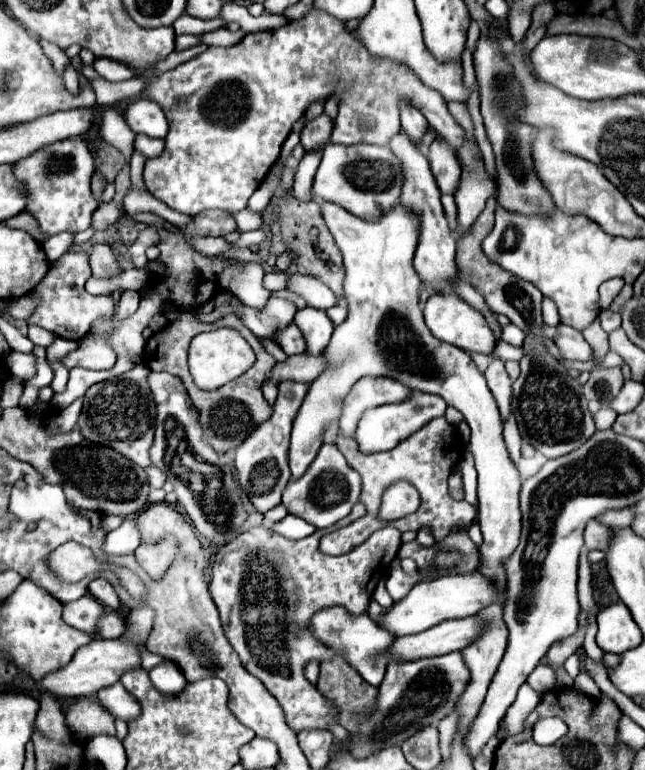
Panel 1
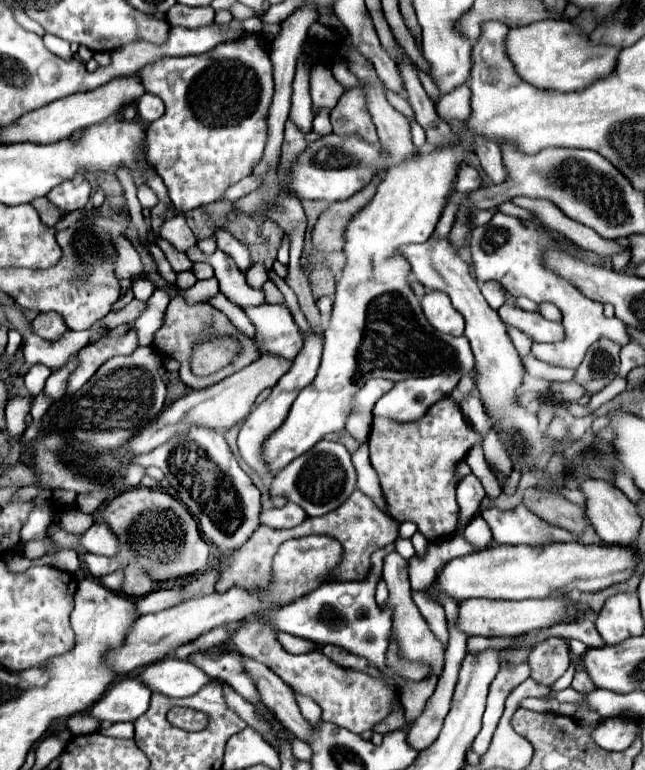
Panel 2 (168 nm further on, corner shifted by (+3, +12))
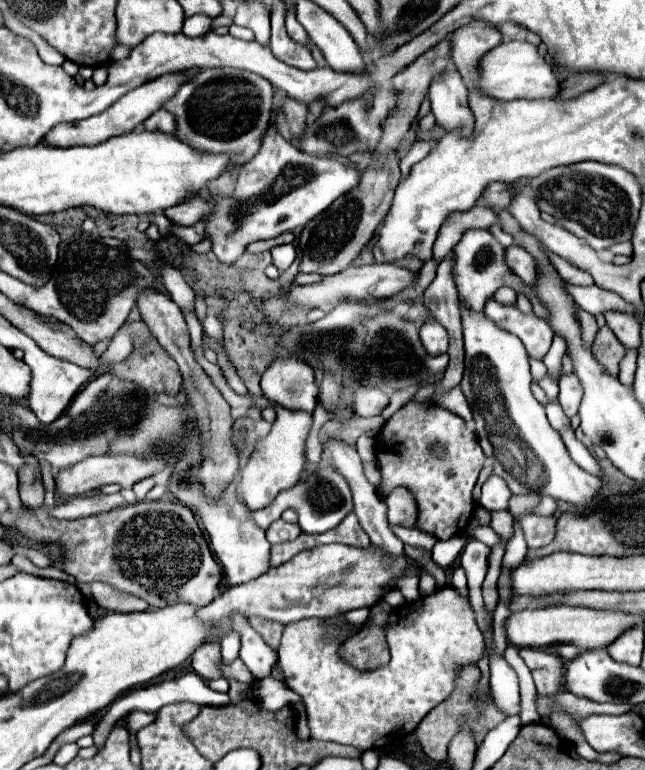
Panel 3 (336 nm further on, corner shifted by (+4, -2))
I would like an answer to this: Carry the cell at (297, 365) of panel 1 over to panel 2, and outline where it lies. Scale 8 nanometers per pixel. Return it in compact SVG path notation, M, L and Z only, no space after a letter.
M264 354L256 362L246 366L244 370L224 378L222 382L218 382L206 390L190 390L184 398L180 398L172 406L168 406L168 410L164 410L152 426L146 426L140 434L130 438L128 444L124 444L122 448L128 452L134 452L134 454L144 454L146 450L152 450L152 448L164 444L168 438L172 438L174 434L184 430L184 426L188 426L188 422L196 422L200 426L212 426L212 428L230 428L238 420L246 418L254 406L256 396L264 388L272 388L280 380L280 376L284 376L290 368L292 368L290 360L276 356L276 354Z

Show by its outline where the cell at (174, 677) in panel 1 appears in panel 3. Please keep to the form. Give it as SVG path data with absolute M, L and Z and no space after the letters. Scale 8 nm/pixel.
M185 674L181 676L179 680L165 680L165 682L159 682L159 684L151 684L147 688L137 688L137 690L131 690L127 692L125 696L121 696L119 700L115 700L107 714L101 718L101 722L97 724L95 732L93 732L93 740L95 740L95 746L97 750L101 750L105 746L105 740L111 732L111 728L121 720L125 718L129 712L133 710L143 710L143 712L157 712L159 708L163 708L165 704L175 704L175 702L193 702L193 704L199 704L199 706L227 706L229 704L229 696L227 694L221 694L221 692L215 692L207 686L207 682L199 676L199 674Z

